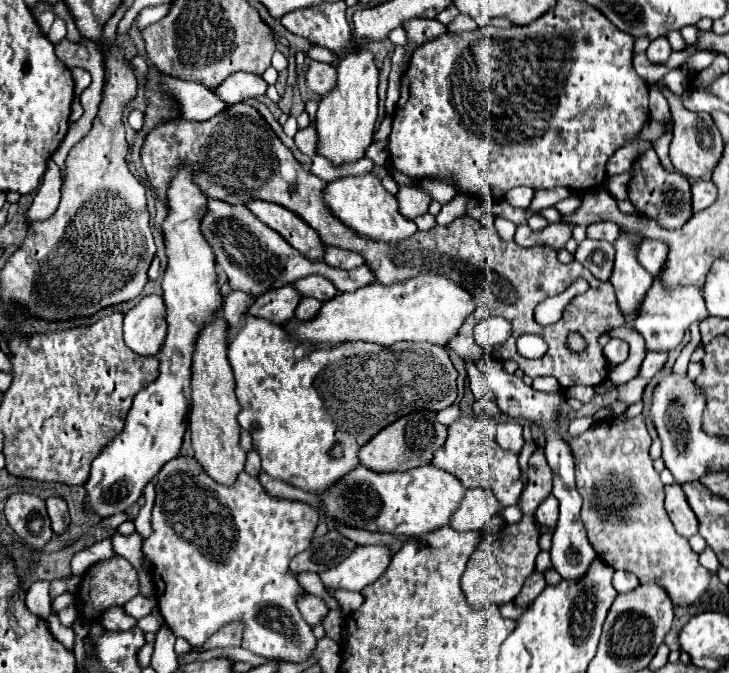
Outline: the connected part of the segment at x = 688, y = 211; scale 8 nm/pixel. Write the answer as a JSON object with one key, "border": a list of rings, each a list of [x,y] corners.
{"border":[[[652,149],[640,153],[632,165],[632,179],[628,183],[628,199],[648,219],[658,221],[664,229],[678,229],[692,217],[690,183],[680,173],[666,173]]]}

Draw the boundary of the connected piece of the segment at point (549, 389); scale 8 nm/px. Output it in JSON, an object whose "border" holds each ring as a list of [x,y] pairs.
{"border":[[[538,377],[538,379],[534,379],[532,387],[536,391],[544,391],[544,393],[558,393],[560,391],[560,385],[556,383],[554,377]]]}

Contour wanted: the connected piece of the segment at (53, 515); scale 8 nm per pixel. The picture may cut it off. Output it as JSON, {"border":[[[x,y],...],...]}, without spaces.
{"border":[[[52,497],[52,499],[46,501],[46,507],[48,507],[48,517],[50,517],[50,523],[52,523],[52,531],[56,535],[64,533],[68,529],[68,523],[70,523],[66,501],[58,499],[58,497]]]}

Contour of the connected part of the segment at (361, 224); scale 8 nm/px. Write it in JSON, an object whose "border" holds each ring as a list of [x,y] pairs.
{"border":[[[374,173],[350,175],[350,177],[340,177],[336,181],[330,181],[324,191],[324,199],[332,209],[332,213],[362,237],[388,243],[388,241],[408,239],[410,235],[416,233],[414,221],[404,219],[404,215],[400,215],[396,197],[382,187],[380,179]]]}

